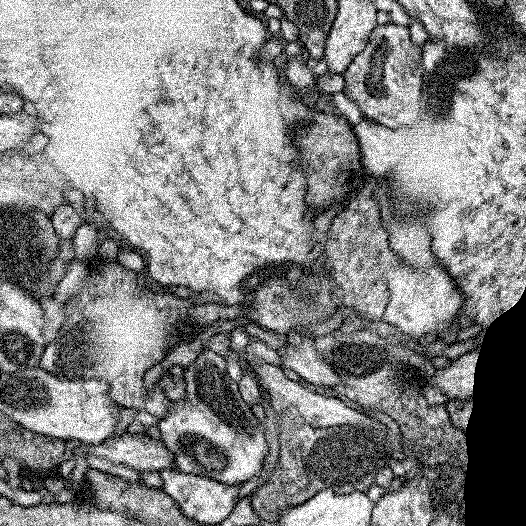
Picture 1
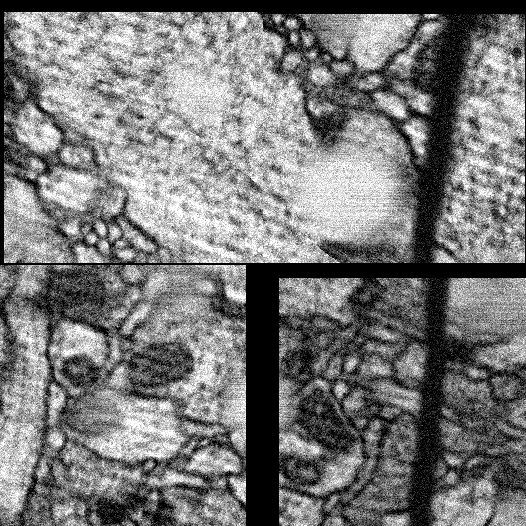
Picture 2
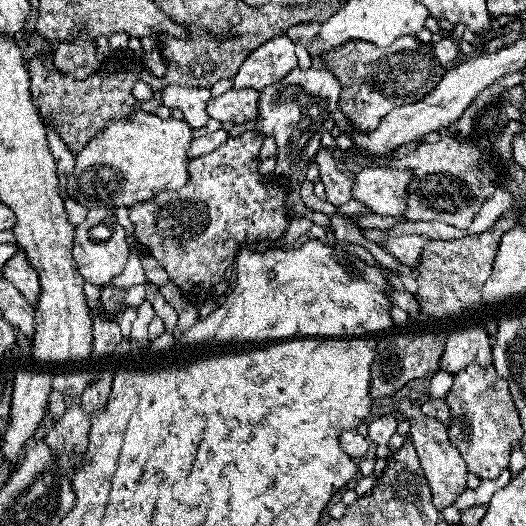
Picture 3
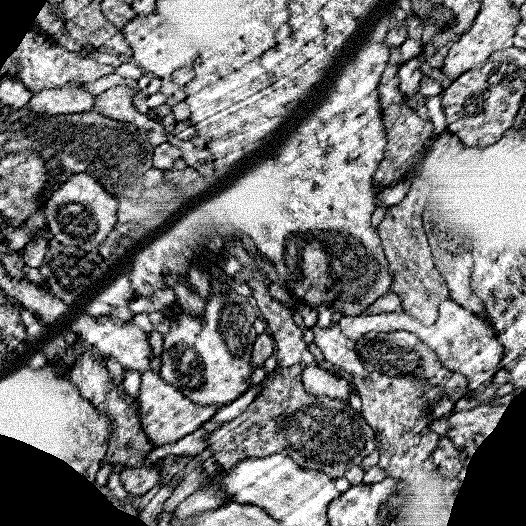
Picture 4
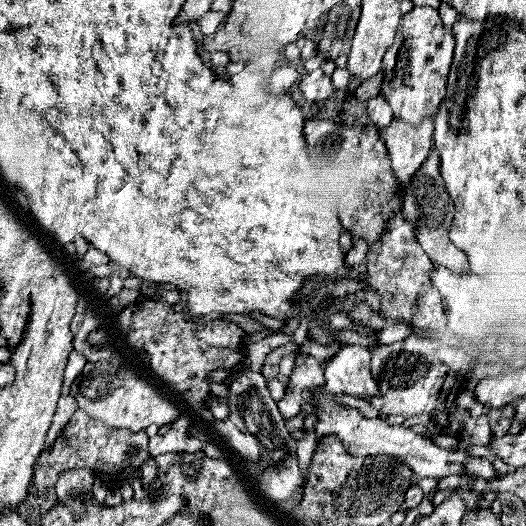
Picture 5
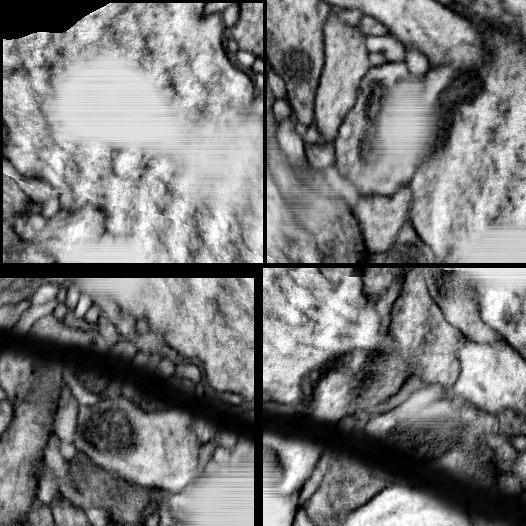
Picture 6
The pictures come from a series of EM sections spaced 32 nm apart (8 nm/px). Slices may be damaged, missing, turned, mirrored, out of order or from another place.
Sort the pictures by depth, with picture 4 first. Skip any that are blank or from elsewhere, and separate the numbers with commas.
4, 6, 1, 2, 5, 3

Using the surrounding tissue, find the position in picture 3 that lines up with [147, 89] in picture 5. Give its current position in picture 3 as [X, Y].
[260, 487]

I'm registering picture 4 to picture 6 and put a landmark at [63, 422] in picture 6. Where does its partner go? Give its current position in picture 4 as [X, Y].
[32, 245]

